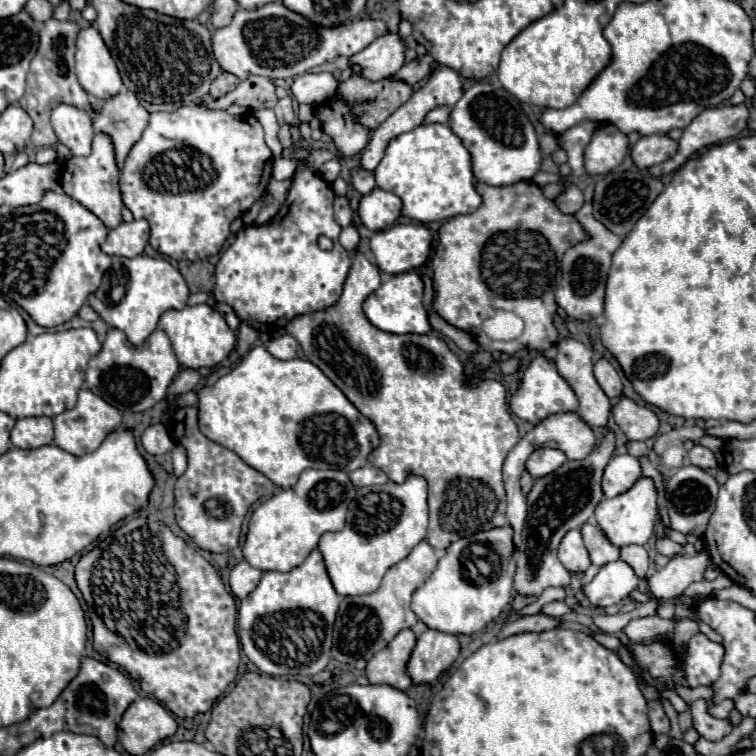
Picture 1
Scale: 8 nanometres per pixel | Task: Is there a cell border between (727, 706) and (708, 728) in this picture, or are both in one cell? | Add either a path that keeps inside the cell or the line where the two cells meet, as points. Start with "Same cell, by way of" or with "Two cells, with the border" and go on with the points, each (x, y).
Two cells, with the border (710, 703), (709, 712), (714, 717), (717, 717), (718, 719), (728, 718)

